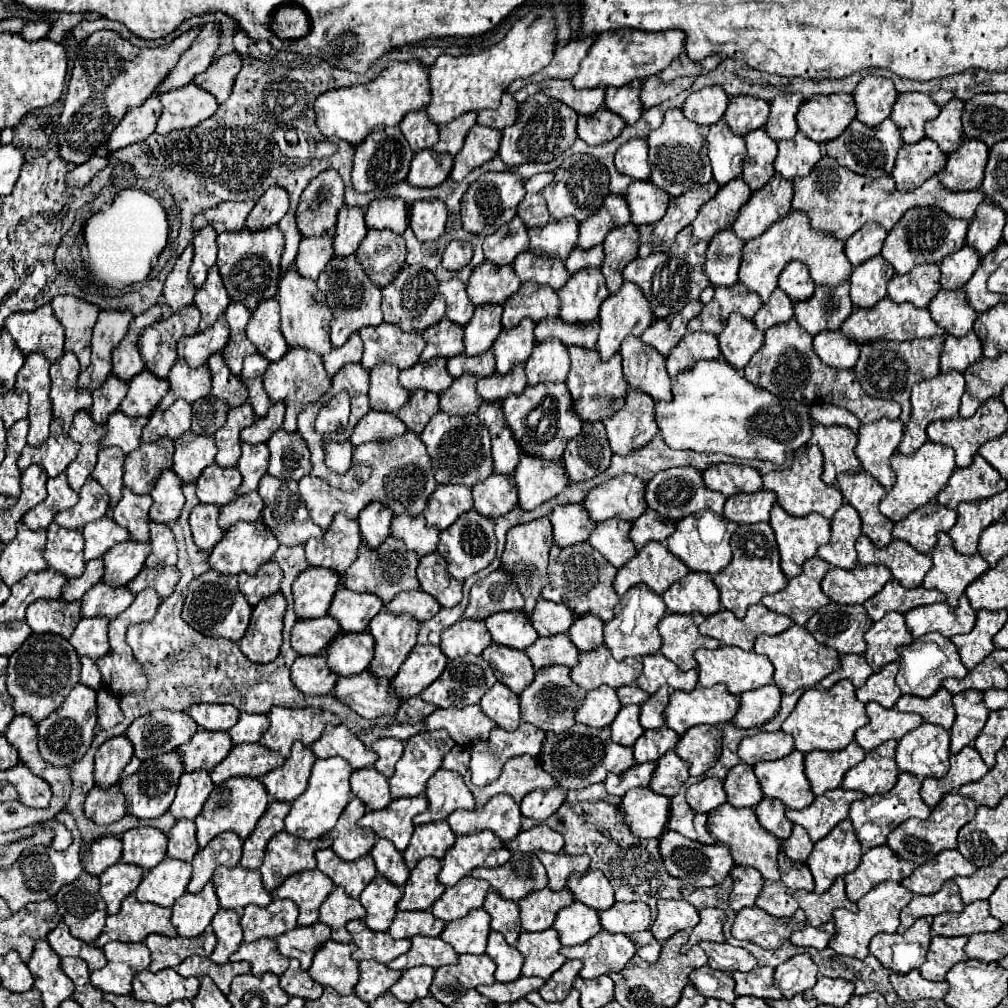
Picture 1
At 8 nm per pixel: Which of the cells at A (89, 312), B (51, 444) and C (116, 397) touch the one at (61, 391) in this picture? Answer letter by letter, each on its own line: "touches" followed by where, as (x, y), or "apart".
A: touches (76, 358)
B: touches (62, 424)
C: touches (91, 400)

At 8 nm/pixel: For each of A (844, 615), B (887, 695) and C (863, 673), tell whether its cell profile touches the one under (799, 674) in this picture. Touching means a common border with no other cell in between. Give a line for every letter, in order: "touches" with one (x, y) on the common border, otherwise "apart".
A: touches (821, 642)
B: apart
C: touches (831, 672)

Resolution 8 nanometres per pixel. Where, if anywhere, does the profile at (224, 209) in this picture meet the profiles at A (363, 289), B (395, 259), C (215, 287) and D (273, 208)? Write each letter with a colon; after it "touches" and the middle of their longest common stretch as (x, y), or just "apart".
A: apart
B: apart
C: apart
D: touches (249, 212)

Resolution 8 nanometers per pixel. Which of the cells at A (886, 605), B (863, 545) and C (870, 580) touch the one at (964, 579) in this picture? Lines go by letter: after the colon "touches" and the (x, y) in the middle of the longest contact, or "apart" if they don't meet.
A: touches (936, 590)
B: touches (929, 570)
C: apart

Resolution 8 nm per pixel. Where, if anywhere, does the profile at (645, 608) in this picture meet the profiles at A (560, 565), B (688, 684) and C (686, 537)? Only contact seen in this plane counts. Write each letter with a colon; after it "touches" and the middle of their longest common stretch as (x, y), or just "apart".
A: touches (613, 610)
B: touches (650, 654)
C: apart

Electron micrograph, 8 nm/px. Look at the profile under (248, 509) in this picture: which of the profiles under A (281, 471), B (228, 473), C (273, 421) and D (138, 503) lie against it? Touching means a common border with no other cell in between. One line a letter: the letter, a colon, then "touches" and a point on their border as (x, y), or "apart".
A: apart
B: touches (229, 500)
C: apart
D: apart

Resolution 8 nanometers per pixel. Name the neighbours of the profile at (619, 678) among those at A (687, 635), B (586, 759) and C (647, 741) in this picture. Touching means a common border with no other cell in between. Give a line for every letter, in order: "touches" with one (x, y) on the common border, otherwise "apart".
A: apart
B: apart
C: apart

